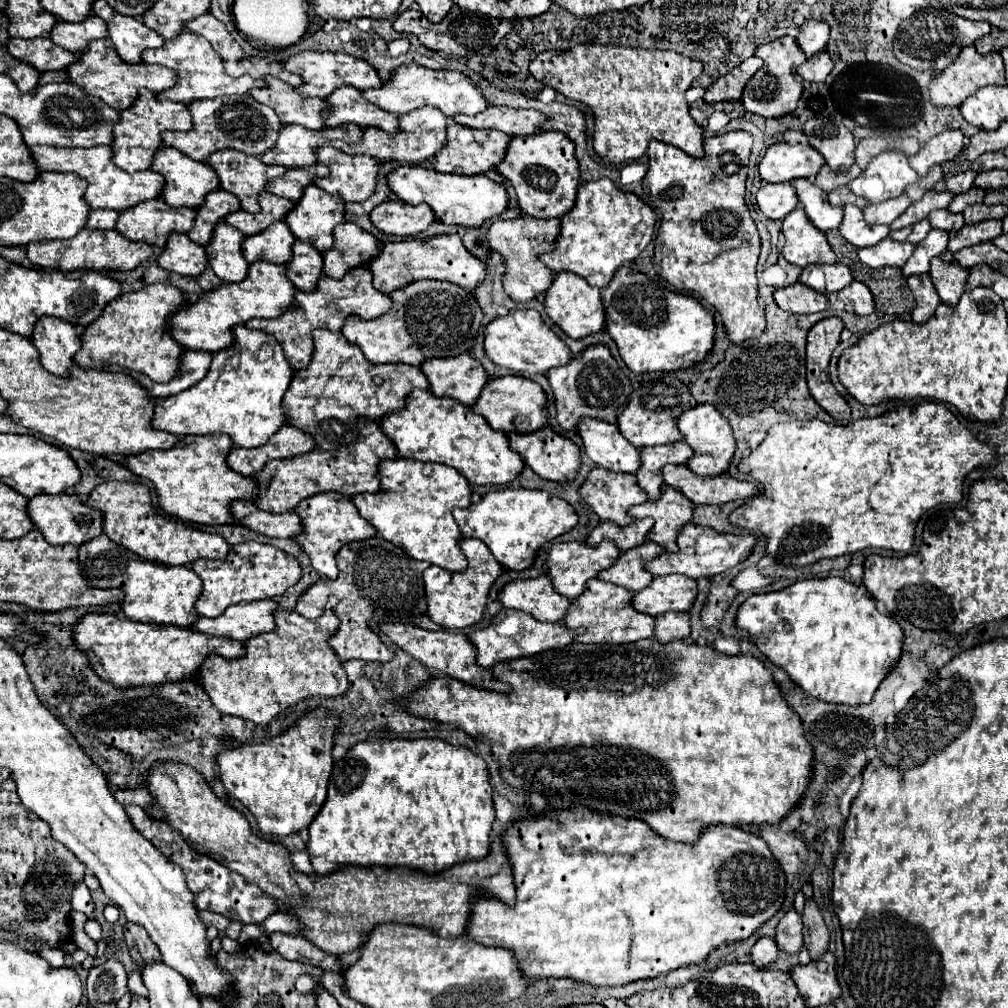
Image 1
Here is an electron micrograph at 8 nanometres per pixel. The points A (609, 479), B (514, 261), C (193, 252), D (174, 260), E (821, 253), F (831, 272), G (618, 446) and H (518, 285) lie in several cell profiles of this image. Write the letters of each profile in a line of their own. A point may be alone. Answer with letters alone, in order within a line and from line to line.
A
B H
C D
E
F
G

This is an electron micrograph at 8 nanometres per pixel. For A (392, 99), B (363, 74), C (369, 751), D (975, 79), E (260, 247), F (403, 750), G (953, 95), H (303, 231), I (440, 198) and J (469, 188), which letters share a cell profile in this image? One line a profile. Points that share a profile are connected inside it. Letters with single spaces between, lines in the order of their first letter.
A
B
C F
D G
E
H
I J

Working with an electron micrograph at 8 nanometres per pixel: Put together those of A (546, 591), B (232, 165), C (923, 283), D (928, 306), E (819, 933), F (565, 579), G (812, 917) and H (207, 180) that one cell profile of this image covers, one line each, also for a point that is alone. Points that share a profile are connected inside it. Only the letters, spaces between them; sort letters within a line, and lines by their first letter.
A
B
C D
E G
F
H

